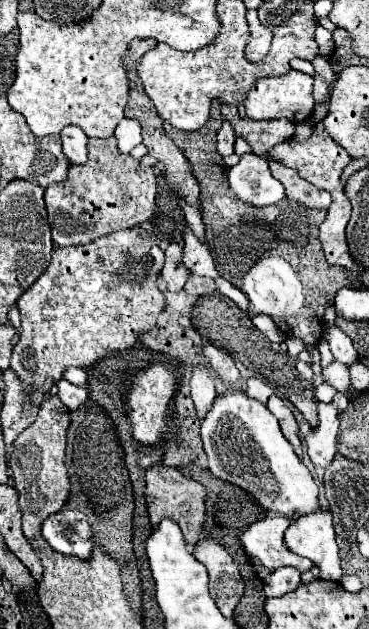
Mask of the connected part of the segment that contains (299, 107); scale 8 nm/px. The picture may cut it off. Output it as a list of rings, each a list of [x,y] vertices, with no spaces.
[[[291,69],[285,75],[285,85],[267,85],[267,101],[245,101],[245,113],[251,119],[285,117],[293,123],[303,123],[315,107],[311,91],[313,77]]]

